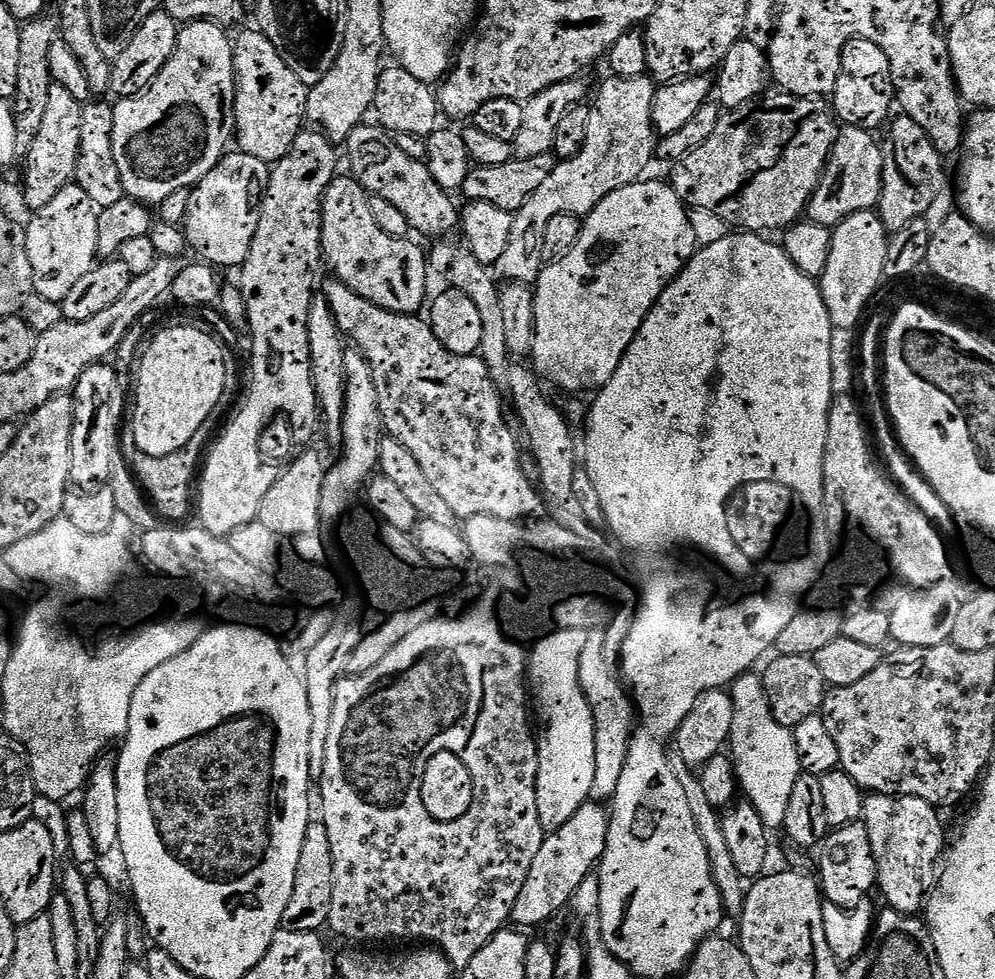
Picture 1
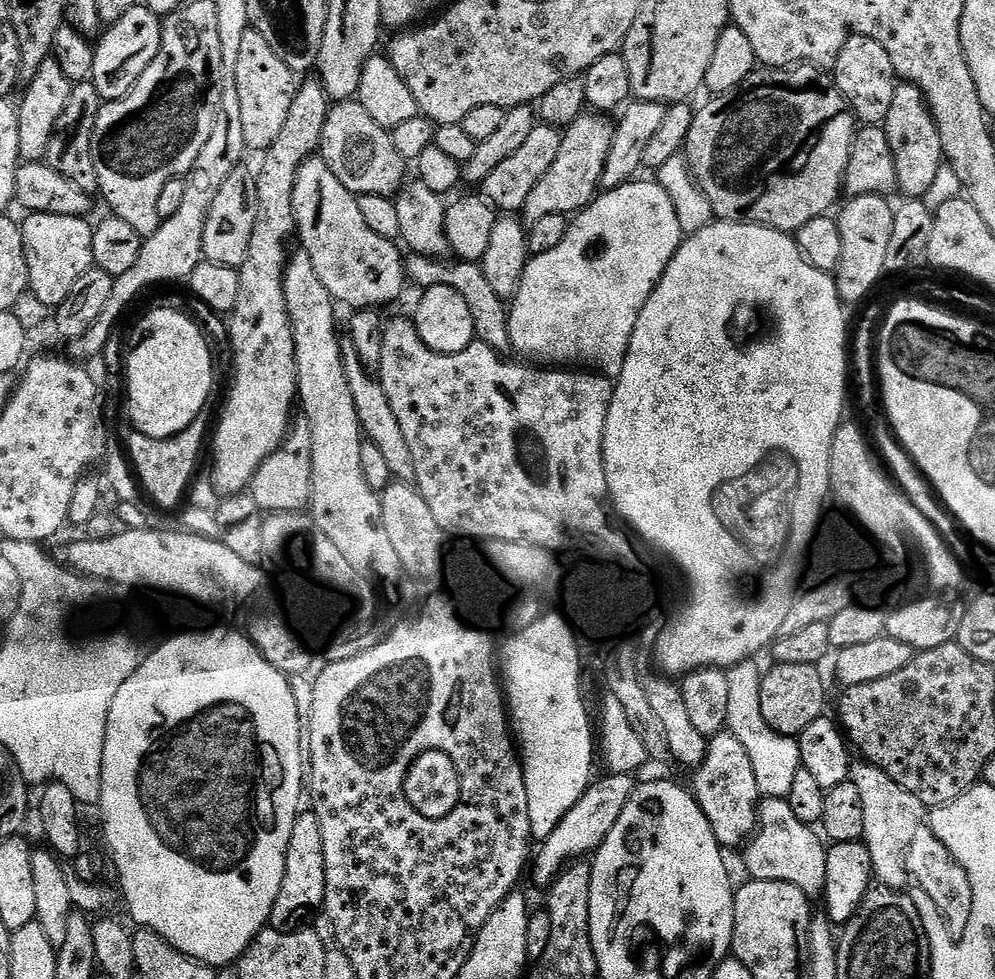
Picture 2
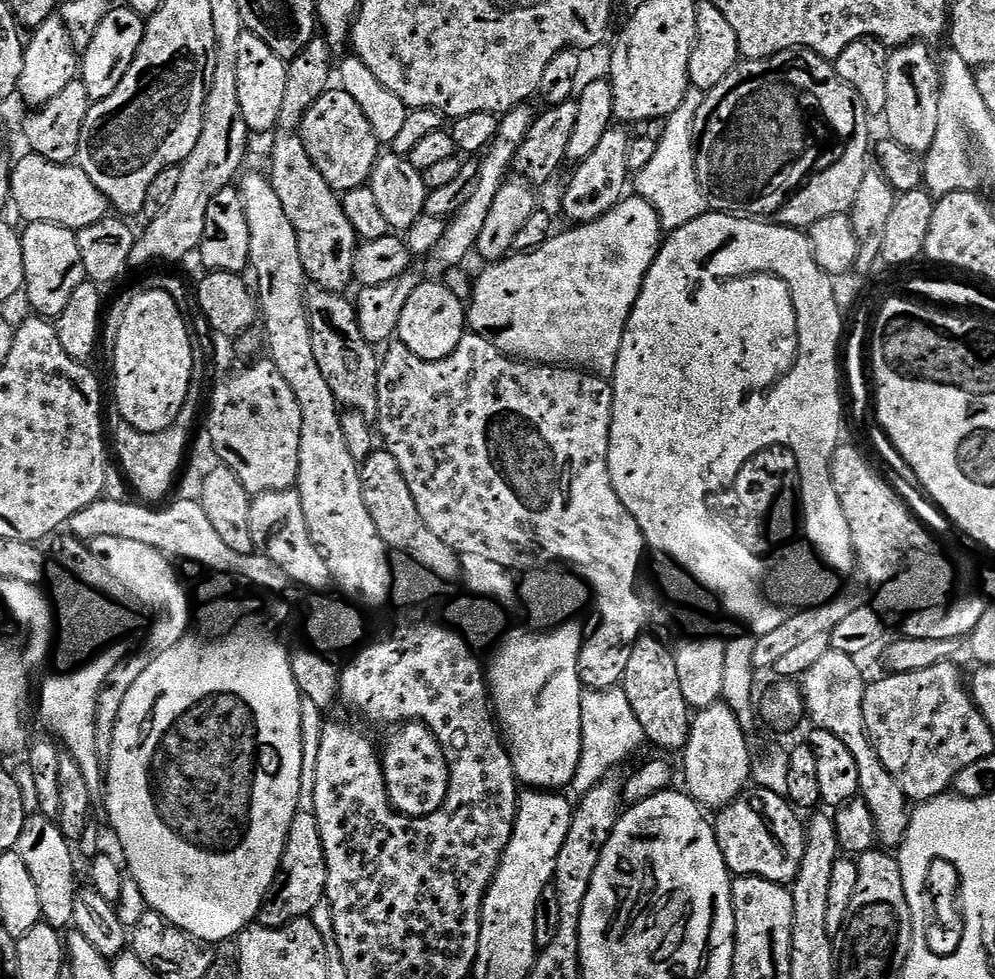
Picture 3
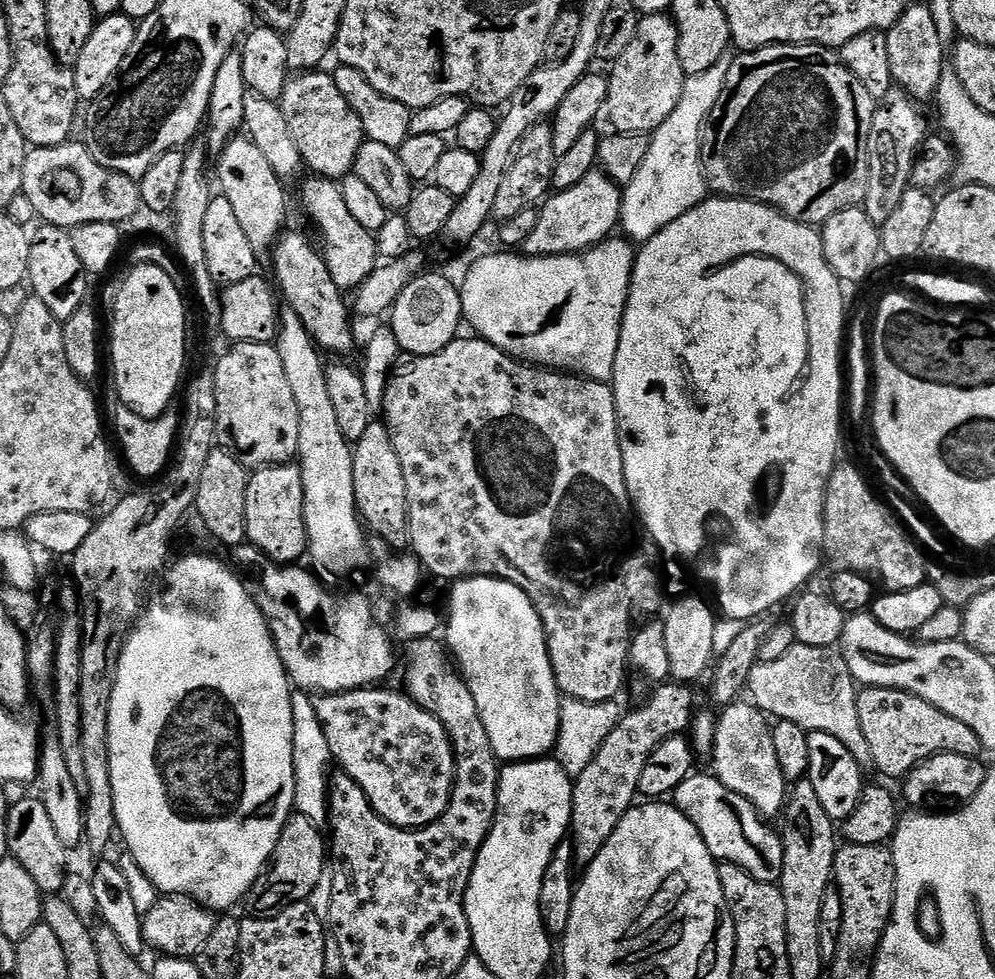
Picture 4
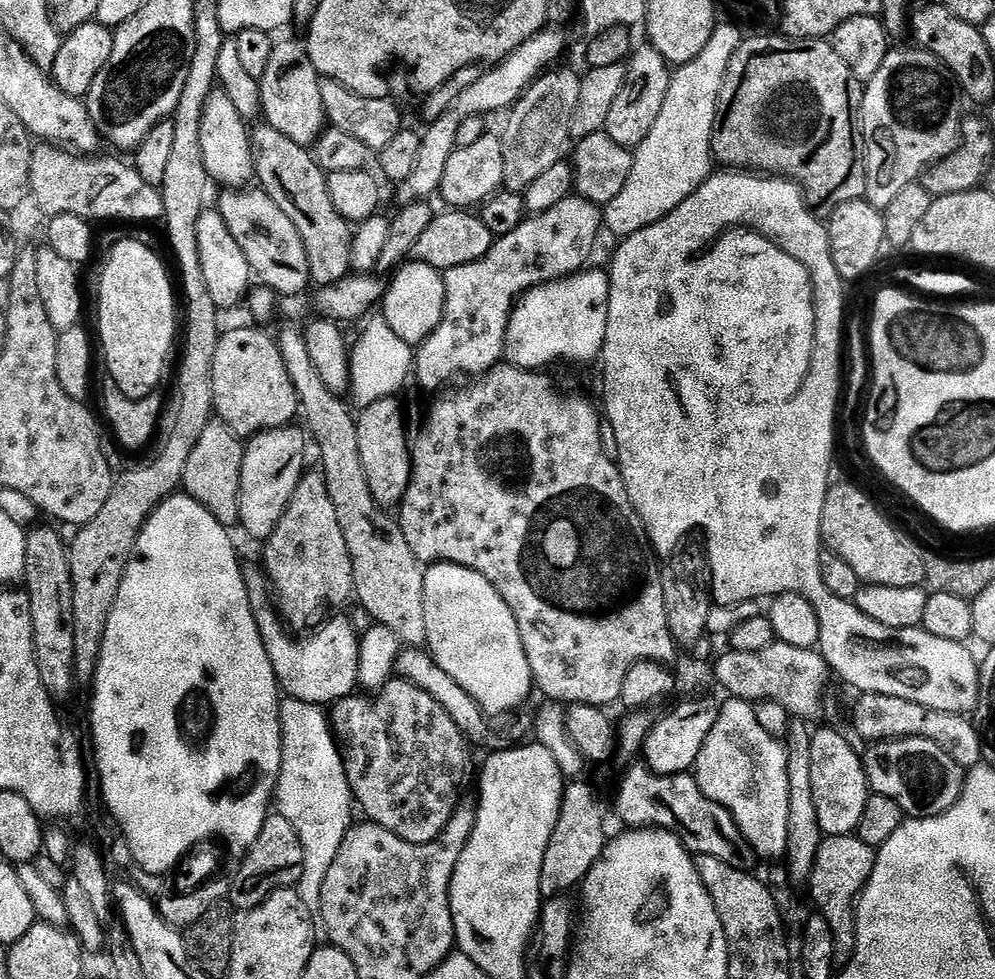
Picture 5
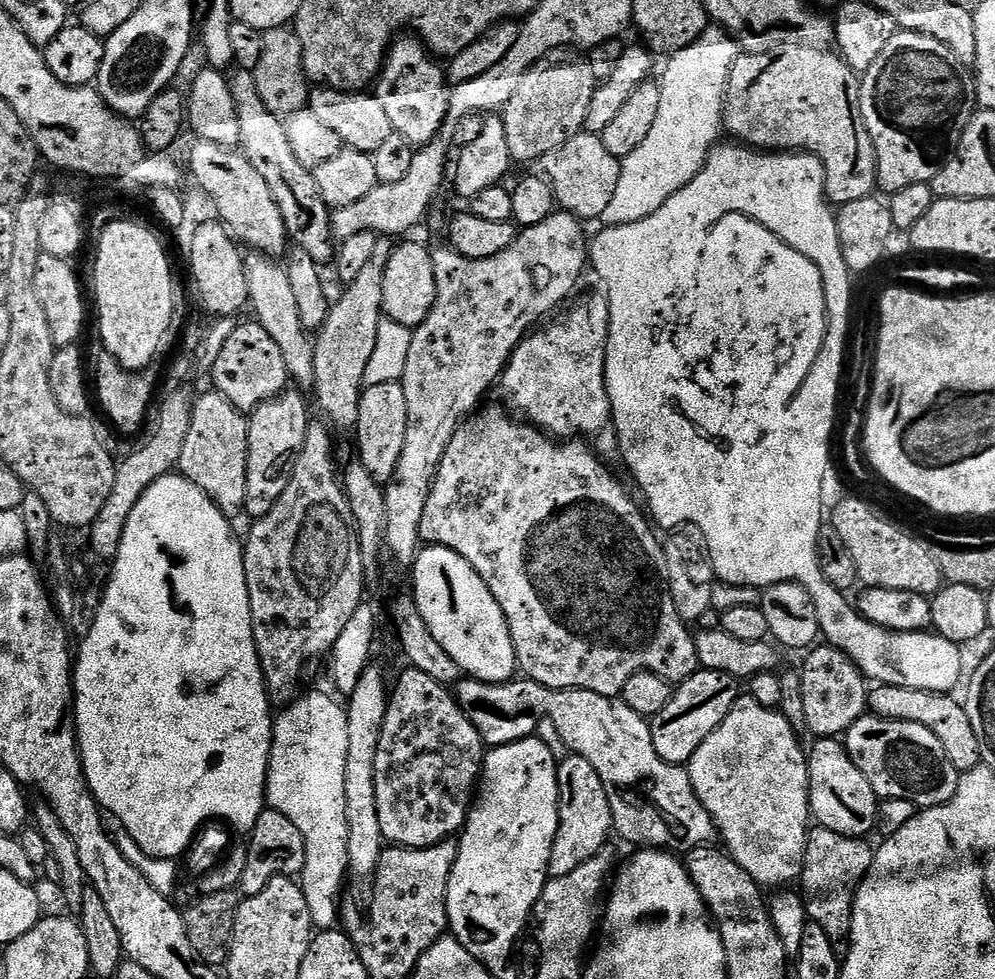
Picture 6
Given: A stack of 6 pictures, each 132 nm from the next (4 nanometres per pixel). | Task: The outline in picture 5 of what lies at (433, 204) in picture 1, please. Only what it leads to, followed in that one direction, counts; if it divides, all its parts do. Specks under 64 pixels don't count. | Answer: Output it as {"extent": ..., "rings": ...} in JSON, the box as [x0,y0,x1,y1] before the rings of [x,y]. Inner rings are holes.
{"extent":[259,40,326,145],"rings":[[[296,40],[277,43],[273,47],[266,74],[259,79],[260,104],[267,127],[278,130],[278,134],[286,134],[290,142],[315,145],[326,131],[321,79],[318,70],[314,70],[314,62],[310,62],[307,47],[301,41],[300,44]]]}

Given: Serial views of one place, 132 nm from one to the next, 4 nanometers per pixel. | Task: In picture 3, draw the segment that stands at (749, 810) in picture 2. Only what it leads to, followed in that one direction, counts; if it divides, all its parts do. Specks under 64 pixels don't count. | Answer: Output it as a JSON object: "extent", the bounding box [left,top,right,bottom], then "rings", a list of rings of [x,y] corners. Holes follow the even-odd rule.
{"extent":[682,702,754,810],"rings":[[[721,702],[714,706],[699,709],[691,721],[689,738],[682,749],[684,778],[687,786],[685,786],[685,789],[701,807],[719,810],[728,804],[732,804],[749,787],[748,782],[751,776],[753,779],[754,768],[752,772],[750,746],[737,716],[739,715],[735,709],[729,707],[726,702]]]}

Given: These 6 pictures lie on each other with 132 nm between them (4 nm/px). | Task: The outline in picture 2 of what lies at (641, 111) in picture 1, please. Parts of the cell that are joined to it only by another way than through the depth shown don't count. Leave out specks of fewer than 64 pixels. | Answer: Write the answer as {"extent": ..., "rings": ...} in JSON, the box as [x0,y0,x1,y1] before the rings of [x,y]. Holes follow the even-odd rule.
{"extent":[522,114,613,225],"rings":[[[600,114],[580,115],[573,124],[563,129],[562,150],[558,150],[554,166],[542,174],[542,182],[538,182],[530,198],[526,198],[522,216],[529,225],[538,222],[538,218],[545,214],[575,214],[596,199],[613,133],[613,121]]]}

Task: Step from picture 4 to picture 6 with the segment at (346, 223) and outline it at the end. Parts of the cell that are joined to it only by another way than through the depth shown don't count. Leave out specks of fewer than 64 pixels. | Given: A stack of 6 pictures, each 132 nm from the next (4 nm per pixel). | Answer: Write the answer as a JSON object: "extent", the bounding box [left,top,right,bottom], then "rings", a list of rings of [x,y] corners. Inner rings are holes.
{"extent":[228,69,337,266],"rings":[[[235,69],[228,79],[230,94],[234,94],[234,110],[238,110],[238,151],[262,174],[266,186],[270,186],[270,194],[274,194],[274,202],[282,210],[282,218],[286,222],[289,241],[300,248],[314,263],[321,266],[331,265],[336,255],[337,245],[332,234],[332,215],[326,202],[322,202],[322,194],[318,194],[316,177],[290,150],[290,142],[286,138],[284,120],[274,115],[262,102],[258,94],[258,82],[255,73],[249,69]]]}

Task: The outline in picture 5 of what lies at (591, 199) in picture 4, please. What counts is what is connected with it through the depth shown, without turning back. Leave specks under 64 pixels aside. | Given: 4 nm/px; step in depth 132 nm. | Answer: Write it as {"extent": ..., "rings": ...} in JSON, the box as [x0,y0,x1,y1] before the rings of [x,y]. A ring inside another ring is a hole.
{"extent":[414,194,602,388],"rings":[[[571,194],[545,212],[529,215],[520,223],[518,230],[510,230],[510,234],[499,237],[493,243],[492,249],[478,262],[447,269],[443,273],[446,286],[444,317],[434,334],[415,349],[414,380],[424,388],[440,388],[447,380],[454,379],[459,372],[483,374],[496,367],[505,359],[504,343],[508,340],[508,323],[516,301],[539,284],[560,280],[563,276],[571,276],[572,273],[581,271],[596,248],[596,239],[600,232],[602,233],[601,205],[590,202],[579,194]]]}

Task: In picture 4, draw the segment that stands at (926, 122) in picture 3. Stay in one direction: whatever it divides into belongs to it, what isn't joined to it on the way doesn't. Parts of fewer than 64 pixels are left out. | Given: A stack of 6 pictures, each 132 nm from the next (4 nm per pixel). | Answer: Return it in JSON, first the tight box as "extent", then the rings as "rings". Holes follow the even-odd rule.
{"extent":[886,2,946,102],"rings":[[[914,2],[894,26],[886,32],[886,51],[890,54],[890,74],[893,81],[917,102],[931,101],[940,85],[940,75],[946,71],[945,37],[934,22],[934,14],[927,3]]]}

